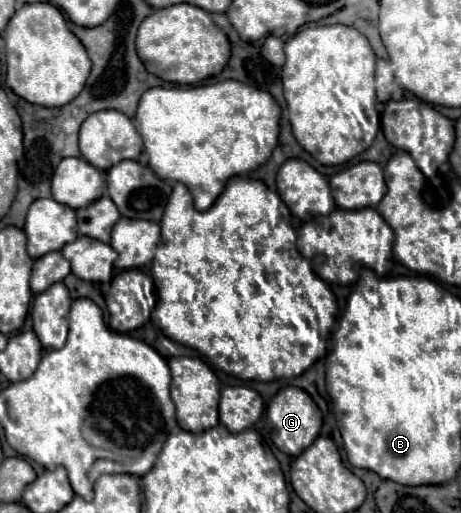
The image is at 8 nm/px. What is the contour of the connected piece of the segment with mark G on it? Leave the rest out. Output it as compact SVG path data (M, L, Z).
M284 387L276 393L266 409L266 427L274 445L286 455L300 455L320 433L322 413L312 401L312 397L300 387Z

